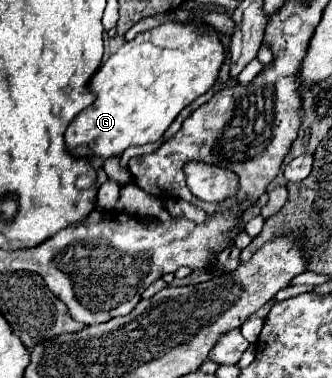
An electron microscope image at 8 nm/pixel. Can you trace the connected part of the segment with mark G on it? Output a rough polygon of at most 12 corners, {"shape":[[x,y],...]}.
{"shape":[[168,22],[118,48],[68,126],[74,158],[162,138],[224,60]]}

